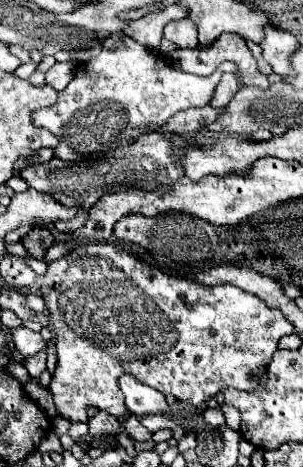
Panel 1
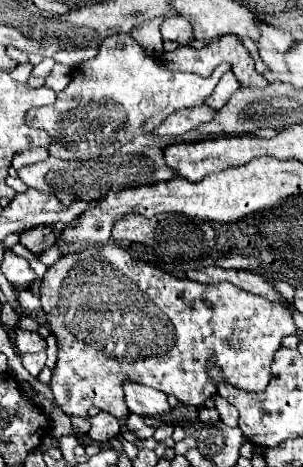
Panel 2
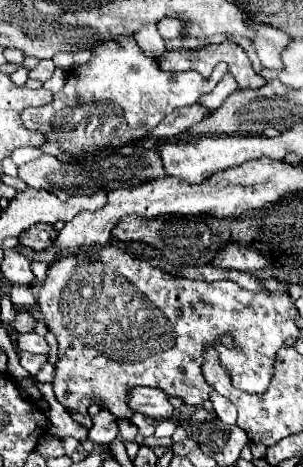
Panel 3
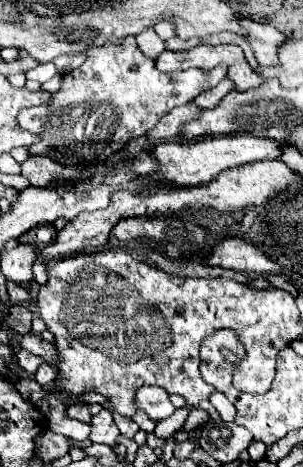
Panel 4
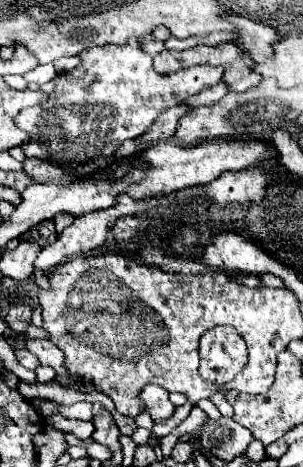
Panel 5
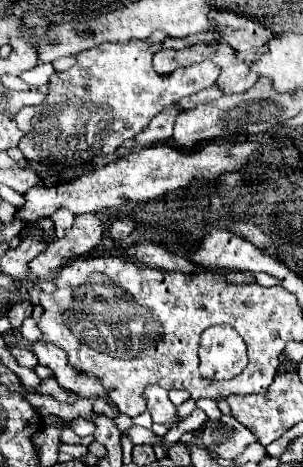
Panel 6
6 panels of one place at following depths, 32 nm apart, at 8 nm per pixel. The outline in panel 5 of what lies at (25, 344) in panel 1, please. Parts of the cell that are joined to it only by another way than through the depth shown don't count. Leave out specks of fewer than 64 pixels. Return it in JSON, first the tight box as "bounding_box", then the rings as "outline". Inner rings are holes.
{"bounding_box":[26,338,68,386],"outline":[[[26,338],[26,348],[40,358],[40,364],[52,366],[58,374],[58,382],[68,386],[68,372],[64,372],[62,352],[60,352],[60,348],[56,348],[56,344],[52,344],[50,340],[30,340],[30,338]]]}

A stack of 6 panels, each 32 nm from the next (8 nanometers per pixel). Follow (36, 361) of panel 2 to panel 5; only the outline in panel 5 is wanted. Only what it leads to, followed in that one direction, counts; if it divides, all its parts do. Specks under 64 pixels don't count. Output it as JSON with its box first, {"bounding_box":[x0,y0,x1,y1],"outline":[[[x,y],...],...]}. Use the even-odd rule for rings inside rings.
{"bounding_box":[14,348,40,370],"outline":[[[20,348],[20,350],[16,350],[14,354],[16,354],[18,362],[20,362],[24,368],[28,368],[28,370],[36,370],[36,368],[40,366],[40,360],[38,360],[36,356],[32,356],[32,352],[28,352],[26,348]]]}

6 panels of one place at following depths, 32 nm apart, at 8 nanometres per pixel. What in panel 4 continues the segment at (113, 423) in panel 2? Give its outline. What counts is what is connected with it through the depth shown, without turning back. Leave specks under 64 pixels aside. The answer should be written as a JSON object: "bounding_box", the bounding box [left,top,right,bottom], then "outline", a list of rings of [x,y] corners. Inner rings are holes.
{"bounding_box":[90,408,118,448],"outline":[[[102,408],[100,414],[96,414],[92,418],[92,432],[90,432],[90,440],[92,442],[98,442],[98,444],[108,444],[110,448],[116,444],[116,438],[118,438],[118,426],[114,424],[114,418],[112,418],[112,412]]]}

